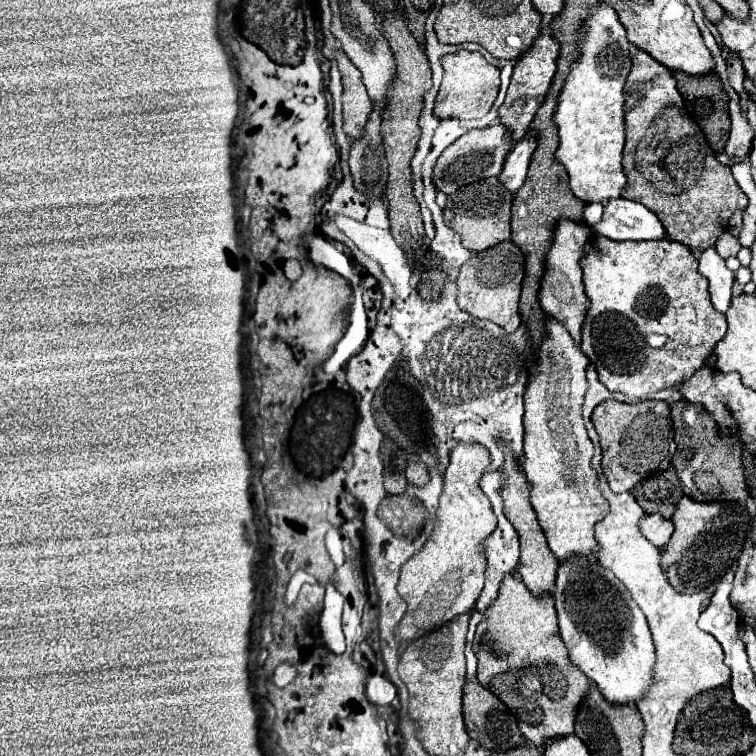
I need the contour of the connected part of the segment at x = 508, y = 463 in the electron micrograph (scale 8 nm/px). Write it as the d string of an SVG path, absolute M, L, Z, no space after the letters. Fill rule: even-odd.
M505 450L505 464L503 464L503 472L507 476L507 484L501 488L501 496L505 500L505 516L513 522L517 534L519 534L519 540L521 540L521 578L525 582L525 586L533 592L533 596L541 598L543 594L553 594L553 588L555 588L555 578L557 578L557 560L553 558L553 552L551 548L547 546L547 538L545 538L545 532L541 530L539 526L539 520L537 520L537 514L531 506L531 500L529 500L529 482L527 478L523 476L523 472L517 468L517 462L513 460L511 452Z

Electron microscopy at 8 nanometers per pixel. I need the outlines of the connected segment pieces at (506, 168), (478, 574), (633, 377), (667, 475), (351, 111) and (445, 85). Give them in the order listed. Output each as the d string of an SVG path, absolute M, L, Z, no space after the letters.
M529 130L525 140L521 140L521 144L515 144L513 150L507 154L507 160L503 164L503 172L499 174L499 180L511 192L515 192L523 184L523 180L527 176L527 166L529 166L533 148L537 148L537 134Z
M457 444L443 476L437 524L427 544L401 568L397 592L407 602L407 612L397 628L399 642L411 642L425 632L439 628L457 614L469 612L483 588L485 538L497 528L489 498L481 492L479 480L487 472L489 450L481 444Z
M595 234L589 236L585 248L587 254L581 266L591 306L583 324L581 350L595 364L601 382L609 390L623 392L629 398L645 398L651 392L677 386L693 376L725 336L727 320L713 308L709 300L709 280L697 272L697 260L691 248L673 240L613 242Z
M669 468L639 482L633 488L633 496L647 514L661 514L663 518L671 518L677 502L683 498L683 488L675 468Z
M345 52L335 54L339 70L343 74L343 130L349 138L357 140L365 134L365 124L369 120L369 112L373 110L373 102L367 96L367 90L361 80L361 72L353 66L353 62L345 56Z
M459 50L455 54L447 54L441 58L443 64L443 82L435 100L435 116L437 118L483 118L499 92L499 68L489 64L483 54Z

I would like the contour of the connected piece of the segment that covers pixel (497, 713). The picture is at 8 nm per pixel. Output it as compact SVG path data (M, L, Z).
M467 682L463 688L463 716L465 716L465 726L467 734L491 752L505 752L517 746L525 746L525 738L517 726L515 716L511 710L487 688L483 688L479 682Z

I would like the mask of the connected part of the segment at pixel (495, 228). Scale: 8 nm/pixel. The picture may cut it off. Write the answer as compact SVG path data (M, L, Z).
M497 178L479 180L449 194L445 206L445 222L449 228L461 234L465 248L481 252L503 240L511 240L511 228L509 228L511 204L513 204L513 194Z

